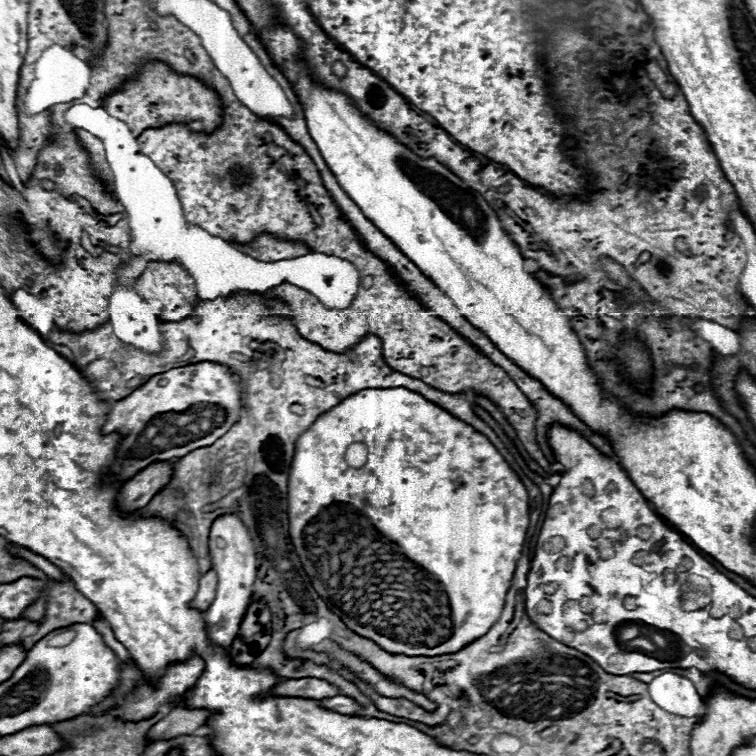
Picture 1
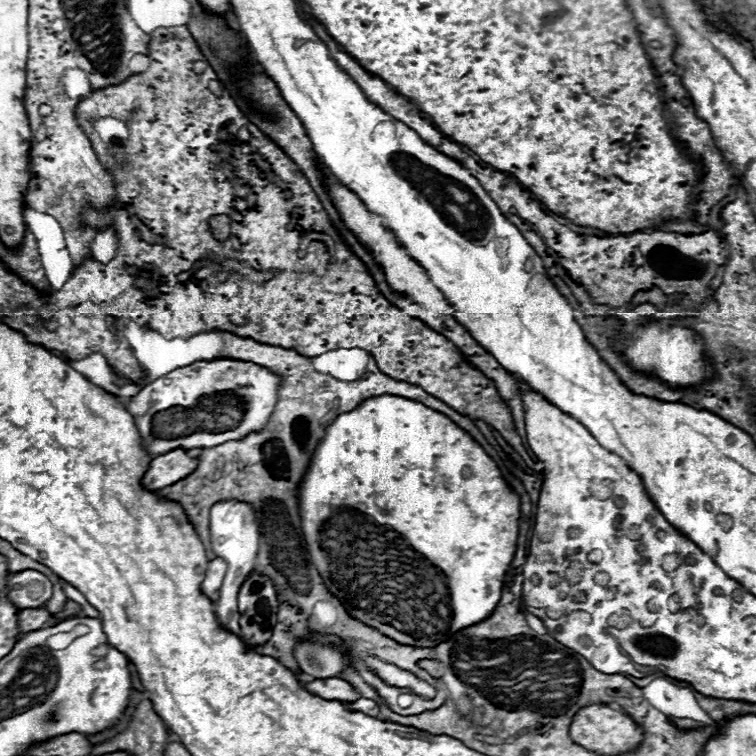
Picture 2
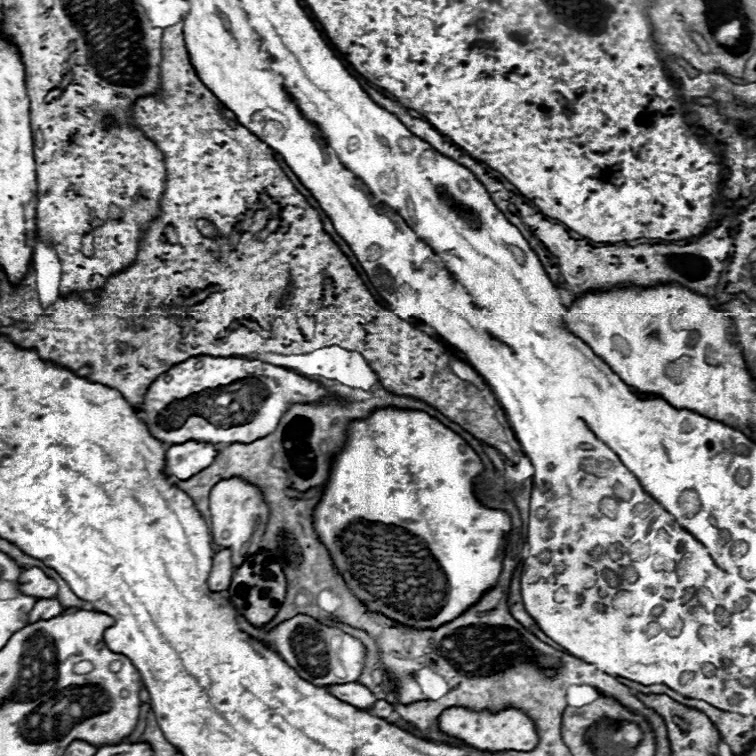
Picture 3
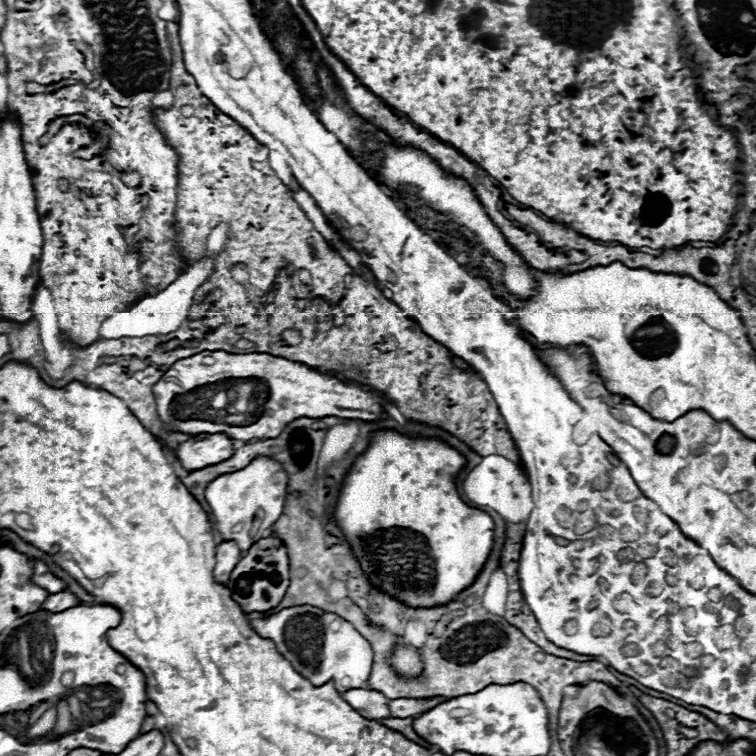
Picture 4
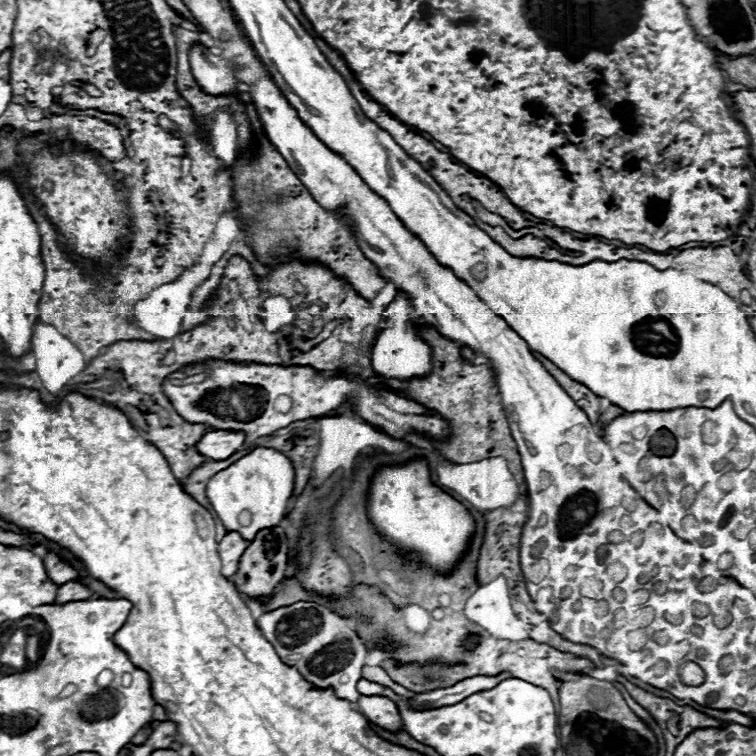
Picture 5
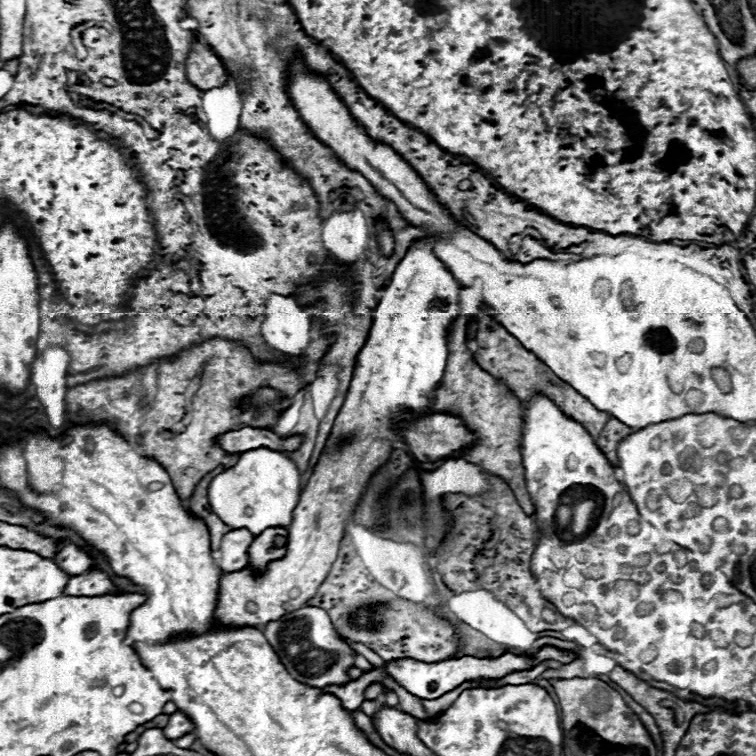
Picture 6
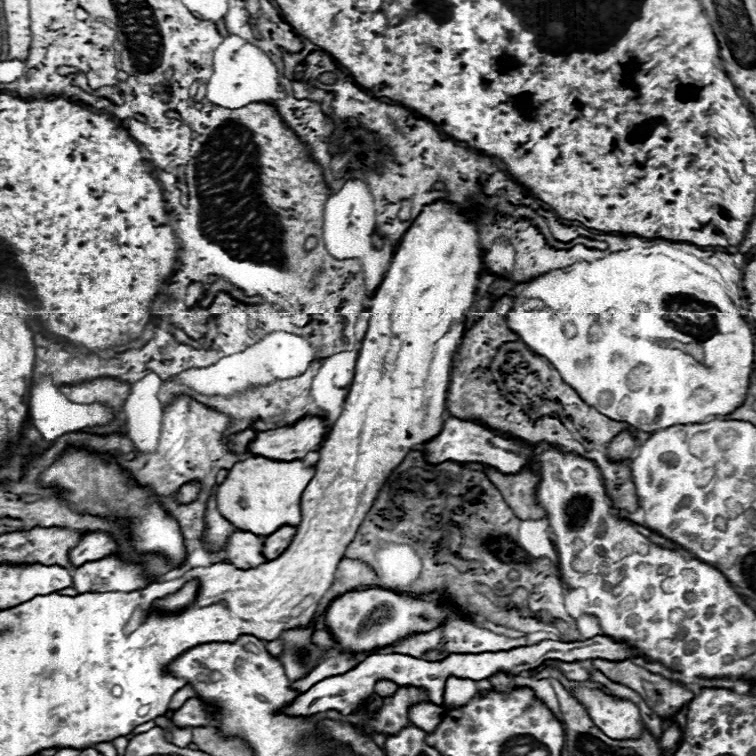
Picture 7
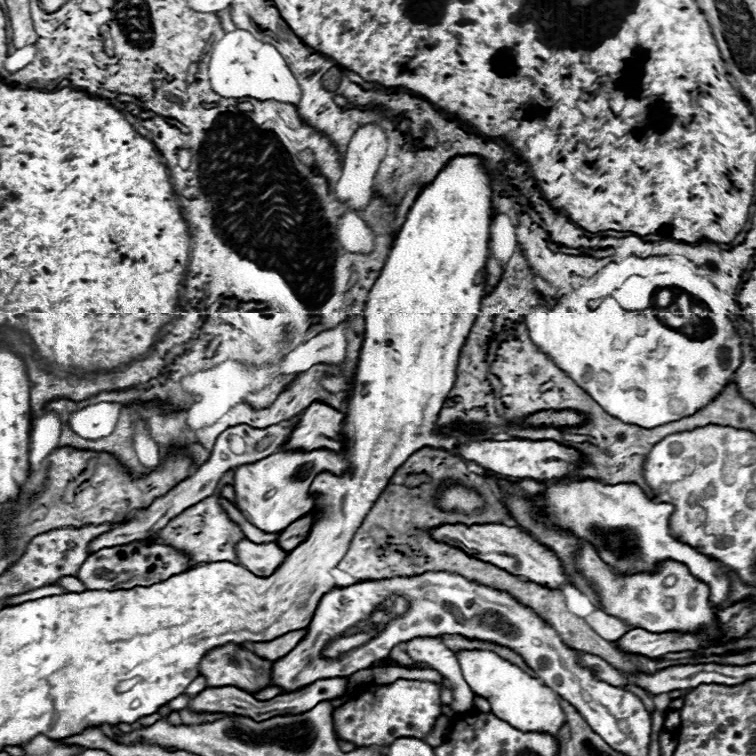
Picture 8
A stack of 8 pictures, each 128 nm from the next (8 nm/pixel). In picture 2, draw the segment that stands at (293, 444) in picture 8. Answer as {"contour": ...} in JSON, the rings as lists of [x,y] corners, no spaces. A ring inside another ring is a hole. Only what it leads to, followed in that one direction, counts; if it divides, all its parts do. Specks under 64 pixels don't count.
{"contour":[[[172,450],[164,456],[156,456],[150,464],[148,464],[148,470],[142,478],[142,486],[146,490],[152,490],[152,492],[158,492],[182,478],[186,478],[188,474],[194,472],[198,460],[196,458],[190,458],[186,454],[186,450]]]}

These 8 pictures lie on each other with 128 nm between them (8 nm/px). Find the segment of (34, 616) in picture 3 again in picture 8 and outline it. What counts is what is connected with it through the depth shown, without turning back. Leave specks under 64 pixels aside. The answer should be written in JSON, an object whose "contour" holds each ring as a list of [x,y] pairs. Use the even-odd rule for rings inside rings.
{"contour":[[[140,540],[132,542],[132,544],[126,544],[126,546],[114,546],[114,548],[102,548],[100,552],[88,556],[88,560],[80,566],[80,572],[76,574],[76,578],[86,586],[86,588],[134,588],[136,584],[140,586],[152,586],[156,584],[156,580],[166,580],[168,576],[174,576],[176,572],[184,572],[192,568],[190,560],[186,554],[182,552],[176,552],[174,548],[170,546],[160,546],[160,544],[144,544]]]}

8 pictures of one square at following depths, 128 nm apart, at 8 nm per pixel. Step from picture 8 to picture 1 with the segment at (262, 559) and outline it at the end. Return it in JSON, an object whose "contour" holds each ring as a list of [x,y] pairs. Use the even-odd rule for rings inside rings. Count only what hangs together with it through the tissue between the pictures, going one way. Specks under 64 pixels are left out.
{"contour":[[[210,570],[210,572],[206,572],[206,574],[200,578],[200,582],[198,582],[198,592],[196,592],[196,596],[194,596],[190,608],[196,608],[196,610],[204,612],[204,610],[212,604],[214,596],[216,596],[216,572]]]}

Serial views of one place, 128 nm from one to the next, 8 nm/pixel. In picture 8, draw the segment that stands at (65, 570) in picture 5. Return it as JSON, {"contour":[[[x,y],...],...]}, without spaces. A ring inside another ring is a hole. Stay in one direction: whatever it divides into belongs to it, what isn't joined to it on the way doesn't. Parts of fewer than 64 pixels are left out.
{"contour":[[[294,420],[290,422],[284,422],[284,424],[274,424],[270,428],[250,428],[246,424],[240,424],[240,426],[232,426],[228,430],[224,430],[216,444],[214,444],[214,450],[212,450],[212,456],[196,470],[194,476],[182,480],[180,484],[176,484],[176,488],[172,488],[172,492],[166,492],[160,500],[156,500],[152,506],[148,506],[146,510],[138,510],[138,514],[122,524],[118,524],[116,528],[112,528],[112,532],[104,532],[104,536],[96,536],[96,540],[92,540],[92,552],[98,552],[100,548],[112,548],[112,546],[120,546],[120,544],[130,544],[134,540],[144,540],[148,536],[152,536],[156,530],[164,528],[168,524],[168,520],[172,520],[174,516],[178,516],[180,512],[184,512],[186,508],[190,508],[192,504],[198,504],[200,500],[212,496],[216,492],[216,484],[220,480],[220,476],[230,470],[230,468],[236,468],[236,466],[242,466],[242,464],[252,464],[252,462],[258,462],[270,454],[274,454],[290,436],[294,428]],[[266,436],[272,436],[272,444],[264,450],[256,450],[258,442]]]}

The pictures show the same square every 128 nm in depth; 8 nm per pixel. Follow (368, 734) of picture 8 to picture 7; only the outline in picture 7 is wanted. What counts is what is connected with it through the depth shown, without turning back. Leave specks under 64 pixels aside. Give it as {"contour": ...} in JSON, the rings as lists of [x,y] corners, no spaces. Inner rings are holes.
{"contour":[[[398,688],[398,692],[392,698],[384,698],[382,708],[378,710],[374,720],[364,720],[366,730],[382,732],[382,734],[396,734],[400,728],[408,726],[408,706],[416,702],[428,702],[424,690],[418,688]]]}

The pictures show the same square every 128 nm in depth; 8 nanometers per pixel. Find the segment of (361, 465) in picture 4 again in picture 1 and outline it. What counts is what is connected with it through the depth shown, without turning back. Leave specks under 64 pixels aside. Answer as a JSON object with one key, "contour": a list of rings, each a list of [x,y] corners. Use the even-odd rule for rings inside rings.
{"contour":[[[364,388],[360,392],[354,392],[352,396],[344,398],[340,404],[336,404],[334,408],[330,408],[328,412],[320,414],[316,418],[316,422],[304,432],[300,434],[300,438],[296,440],[296,450],[294,450],[294,460],[290,464],[290,474],[288,474],[288,532],[290,532],[290,540],[292,540],[292,546],[296,548],[296,554],[300,556],[300,562],[304,564],[304,572],[308,572],[308,578],[312,580],[312,586],[316,588],[316,592],[322,596],[322,600],[328,604],[328,608],[352,630],[356,632],[358,636],[364,636],[372,642],[376,642],[380,648],[384,648],[386,652],[390,654],[404,654],[404,656],[442,656],[442,654],[454,654],[458,650],[462,650],[466,644],[474,642],[476,638],[484,636],[492,626],[494,622],[500,618],[502,610],[504,610],[504,604],[506,604],[506,594],[510,590],[510,584],[512,584],[512,578],[514,578],[514,572],[516,572],[516,564],[520,560],[520,554],[522,554],[522,544],[524,544],[524,538],[526,538],[526,530],[528,530],[528,524],[530,524],[530,502],[528,502],[528,492],[526,492],[526,486],[522,484],[522,480],[518,478],[518,474],[508,466],[508,462],[504,460],[504,456],[494,448],[494,444],[480,432],[476,432],[470,424],[464,424],[460,418],[452,416],[448,410],[440,408],[438,404],[432,404],[430,400],[426,400],[422,394],[418,392],[412,392],[412,390],[406,390],[406,388]],[[352,442],[364,442],[366,448],[368,448],[368,462],[362,466],[362,468],[350,468],[344,460],[344,452],[346,448],[352,444]]]}

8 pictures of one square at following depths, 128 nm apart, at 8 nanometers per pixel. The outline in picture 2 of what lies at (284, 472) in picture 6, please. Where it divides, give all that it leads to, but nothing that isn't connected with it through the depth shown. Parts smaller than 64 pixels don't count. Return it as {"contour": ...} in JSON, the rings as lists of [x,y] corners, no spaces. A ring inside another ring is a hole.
{"contour":[[[228,500],[228,502],[218,502],[212,506],[212,510],[210,510],[210,542],[212,542],[214,554],[226,562],[226,576],[222,580],[220,598],[214,602],[214,608],[216,608],[218,622],[232,634],[240,632],[238,590],[240,590],[242,582],[254,570],[254,560],[256,560],[256,552],[258,552],[258,536],[260,534],[258,534],[258,526],[256,526],[250,504]]]}

